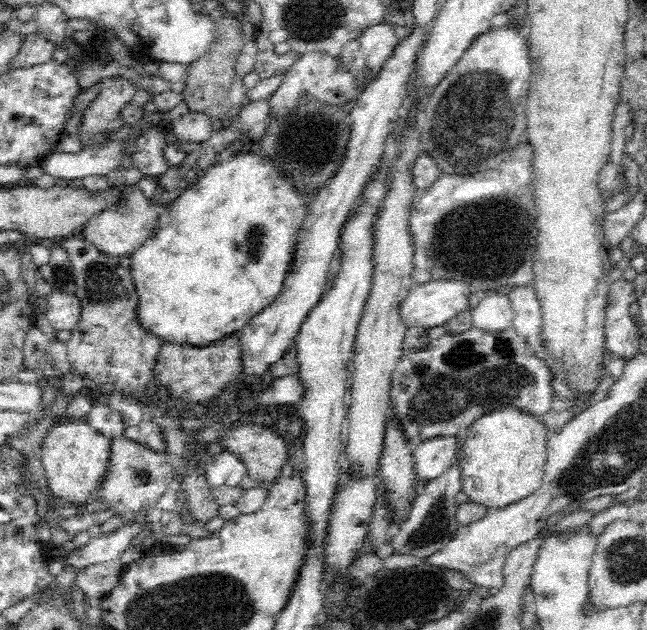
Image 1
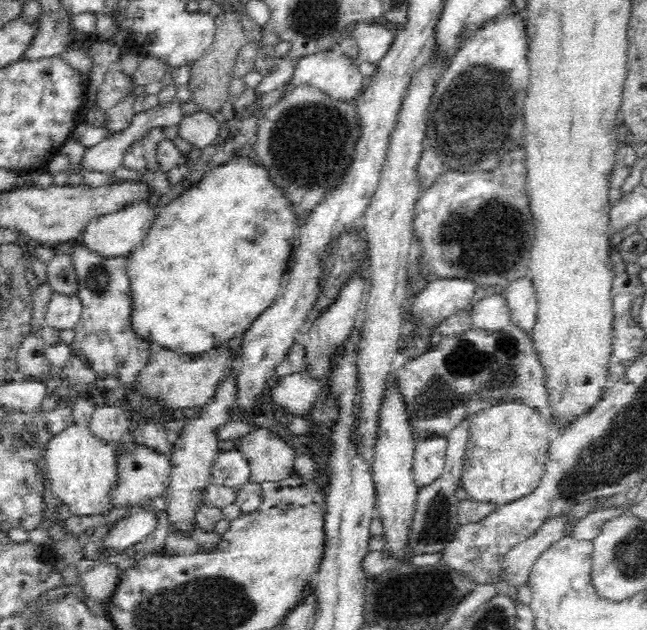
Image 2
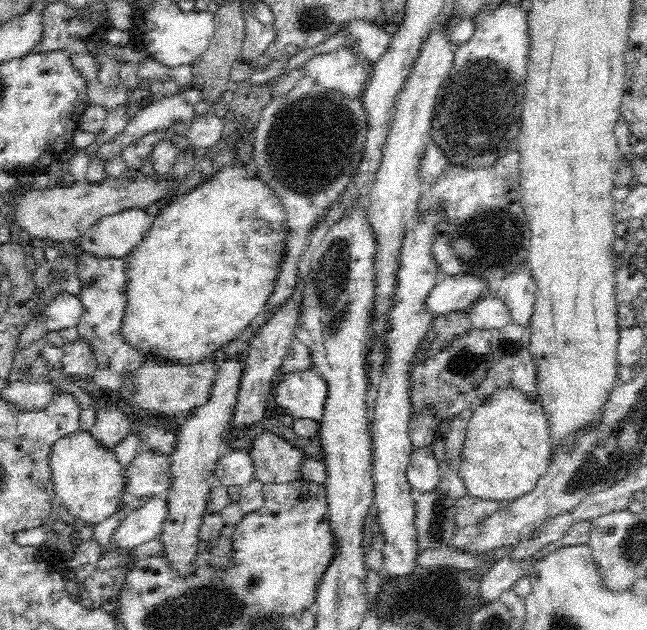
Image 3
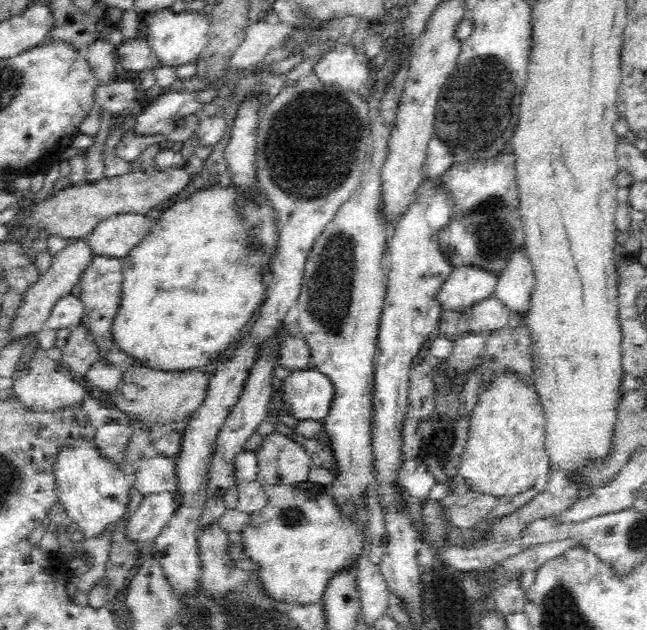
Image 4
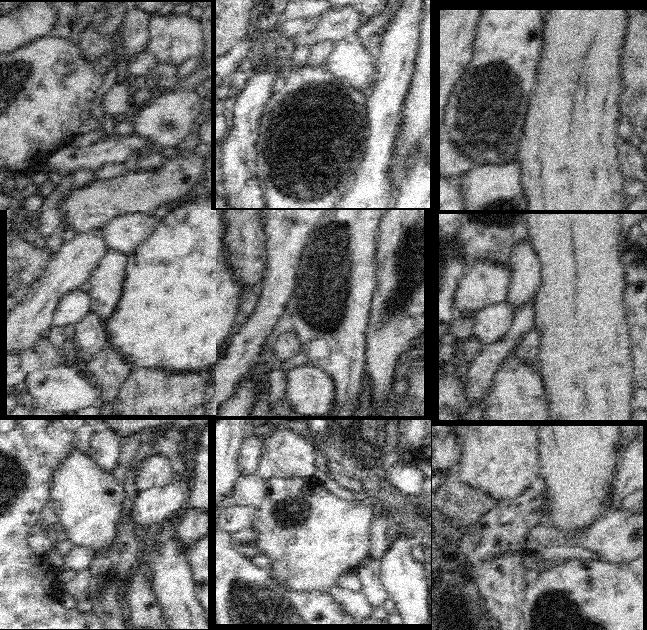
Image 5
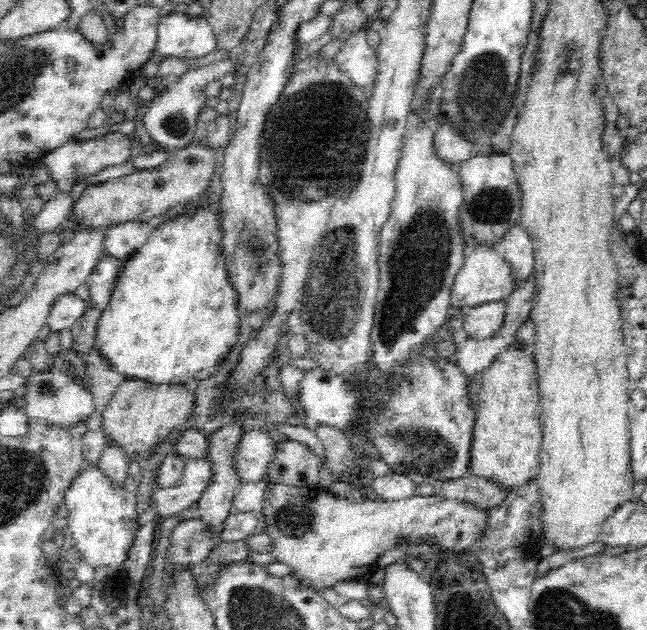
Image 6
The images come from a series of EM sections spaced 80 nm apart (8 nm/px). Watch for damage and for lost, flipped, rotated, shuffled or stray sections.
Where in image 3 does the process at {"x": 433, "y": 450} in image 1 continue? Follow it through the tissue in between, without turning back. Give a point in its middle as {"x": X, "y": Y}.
{"x": 423, "y": 475}

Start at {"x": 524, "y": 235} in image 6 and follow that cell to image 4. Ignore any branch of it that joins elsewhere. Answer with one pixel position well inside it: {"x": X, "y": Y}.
{"x": 516, "y": 284}

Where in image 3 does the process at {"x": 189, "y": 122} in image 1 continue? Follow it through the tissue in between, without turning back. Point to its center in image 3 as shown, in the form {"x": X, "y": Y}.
{"x": 205, "y": 131}

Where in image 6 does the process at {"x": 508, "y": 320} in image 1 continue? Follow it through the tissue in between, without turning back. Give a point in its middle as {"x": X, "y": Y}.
{"x": 481, "y": 323}

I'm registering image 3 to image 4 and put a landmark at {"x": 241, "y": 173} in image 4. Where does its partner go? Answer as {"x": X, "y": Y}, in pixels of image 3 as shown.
{"x": 241, "y": 173}

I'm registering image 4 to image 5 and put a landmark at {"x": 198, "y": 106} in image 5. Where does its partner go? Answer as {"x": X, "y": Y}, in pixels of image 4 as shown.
{"x": 203, "y": 104}

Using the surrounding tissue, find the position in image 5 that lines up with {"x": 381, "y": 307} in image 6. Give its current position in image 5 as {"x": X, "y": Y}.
{"x": 373, "y": 302}

